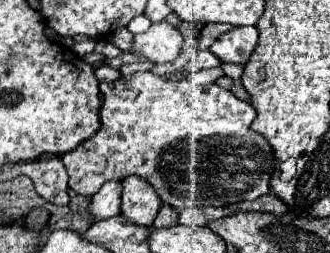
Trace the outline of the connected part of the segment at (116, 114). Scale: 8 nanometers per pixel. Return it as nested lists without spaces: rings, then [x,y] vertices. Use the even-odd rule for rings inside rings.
[[[151,71],[133,73],[113,83],[101,83],[99,89],[103,93],[103,103],[99,131],[91,139],[77,145],[75,151],[69,151],[61,157],[69,173],[69,187],[79,195],[91,197],[105,181],[121,181],[129,175],[139,175],[149,181],[161,201],[171,205],[175,211],[201,205],[231,205],[269,193],[273,177],[273,149],[259,133],[251,129],[251,123],[257,117],[253,105],[233,97],[233,93],[215,85],[217,81],[193,85],[187,79],[189,75],[191,73],[184,78],[192,87],[185,85],[185,79],[171,81],[153,75]]]

